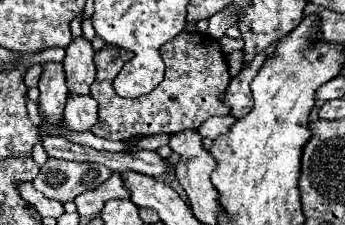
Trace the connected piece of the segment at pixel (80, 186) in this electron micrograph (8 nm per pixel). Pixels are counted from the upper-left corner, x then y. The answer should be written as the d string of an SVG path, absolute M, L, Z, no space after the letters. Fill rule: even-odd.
M48 159L36 175L34 187L48 199L68 203L74 201L74 197L78 197L80 193L92 191L102 185L110 175L112 171L104 165Z

